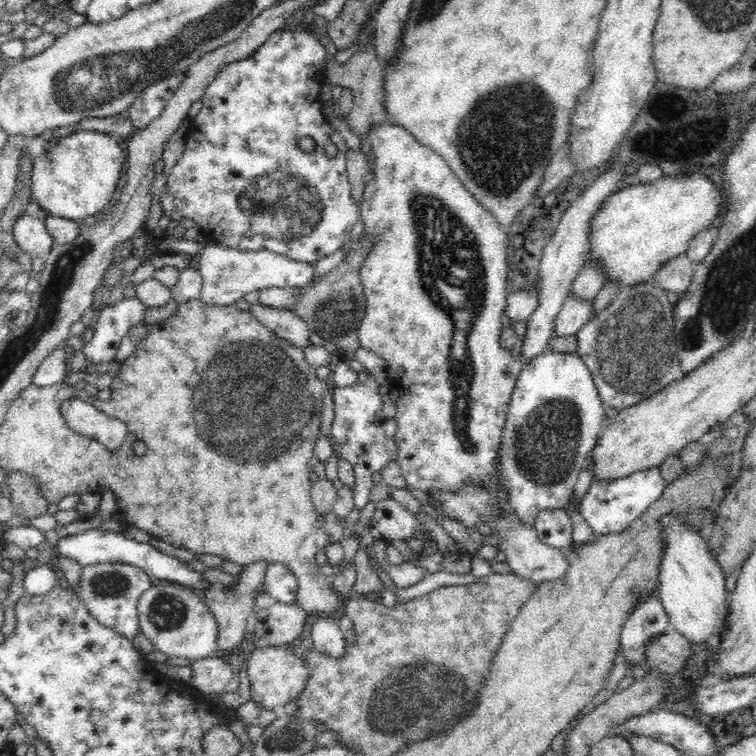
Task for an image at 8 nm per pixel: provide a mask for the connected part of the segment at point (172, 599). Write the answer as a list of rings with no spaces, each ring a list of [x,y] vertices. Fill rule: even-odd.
[[[173,581],[152,585],[140,596],[137,611],[140,630],[155,646],[169,657],[199,659],[218,654],[218,623],[212,611],[196,594],[186,590],[186,586],[176,586]]]

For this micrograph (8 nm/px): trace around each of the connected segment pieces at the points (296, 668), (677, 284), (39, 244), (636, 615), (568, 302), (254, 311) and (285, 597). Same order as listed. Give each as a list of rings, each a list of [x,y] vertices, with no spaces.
[[[257,646],[251,653],[246,654],[246,672],[250,679],[252,699],[260,709],[267,711],[280,710],[292,700],[297,699],[310,680],[309,670],[304,661],[288,650],[287,646],[262,647]]]
[[[687,253],[675,256],[655,275],[654,280],[661,283],[666,292],[680,296],[690,286],[694,278],[696,265]]]
[[[27,213],[16,219],[12,233],[16,243],[27,254],[34,253],[38,256],[50,254],[55,246],[54,238],[48,233],[45,222]]]
[[[640,595],[621,630],[622,662],[648,666],[645,662],[648,643],[666,632],[668,622],[667,612],[657,595]]]
[[[569,294],[555,318],[554,337],[576,335],[579,330],[594,316],[592,300],[580,300]]]
[[[263,303],[250,305],[249,312],[280,339],[298,348],[310,344],[310,330],[294,311],[288,308],[274,308]]]
[[[280,562],[268,565],[263,588],[278,603],[294,604],[297,602],[298,583],[294,573]]]

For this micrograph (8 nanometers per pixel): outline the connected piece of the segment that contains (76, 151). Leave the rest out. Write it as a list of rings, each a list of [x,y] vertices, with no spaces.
[[[77,131],[68,136],[56,138],[55,141],[49,143],[49,145],[46,147],[44,154],[33,159],[33,170],[31,176],[31,194],[33,200],[36,201],[38,205],[40,205],[40,207],[42,207],[42,209],[49,214],[49,216],[59,217],[66,220],[82,220],[90,216],[94,216],[100,212],[105,212],[112,205],[117,196],[114,190],[118,188],[120,172],[122,172],[122,166],[124,166],[124,162],[122,162],[122,160],[124,160],[124,145],[124,142],[122,142],[115,135],[98,131]]]

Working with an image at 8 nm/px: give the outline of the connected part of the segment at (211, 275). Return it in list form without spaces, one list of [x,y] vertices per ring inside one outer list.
[[[201,238],[206,241],[206,246],[200,250],[194,262],[203,277],[201,288],[202,302],[209,307],[228,306],[235,304],[244,294],[263,291],[267,288],[292,288],[306,287],[310,284],[315,274],[315,266],[299,261],[292,261],[287,256],[269,252],[268,250],[242,251],[236,248],[227,248],[218,245],[214,240]]]

